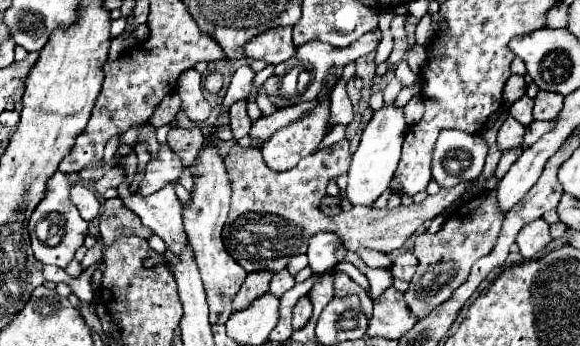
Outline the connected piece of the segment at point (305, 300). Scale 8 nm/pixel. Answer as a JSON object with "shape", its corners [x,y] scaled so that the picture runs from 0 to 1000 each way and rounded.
{"shape":[[[521,855],[514,867],[514,879],[507,884],[507,919],[503,919],[503,942],[507,954],[517,954],[538,913],[538,879],[534,879],[534,861],[531,855]]]}

